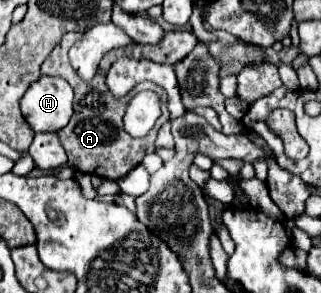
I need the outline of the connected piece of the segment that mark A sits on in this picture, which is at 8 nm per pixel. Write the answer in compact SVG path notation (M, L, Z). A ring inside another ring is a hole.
M67 32L63 36L63 40L57 44L57 48L49 54L49 58L43 62L41 66L41 72L47 74L47 76L61 76L65 78L71 88L75 90L75 102L73 102L73 116L69 120L69 124L65 128L61 128L57 134L59 134L59 140L69 156L69 166L71 168L77 168L79 172L83 174L97 174L105 180L119 180L123 176L127 176L149 152L155 150L153 142L155 142L155 134L157 130L153 128L153 132L149 132L149 136L137 140L133 136L129 136L123 128L123 114L125 114L125 108L129 104L129 100L141 92L143 88L133 88L129 96L125 96L123 100L115 100L109 92L107 92L107 86L105 86L105 74L107 70L111 68L111 64L115 60L119 60L121 56L133 56L133 58L149 58L149 60L159 60L159 62L165 62L165 58L161 60L159 56L155 56L153 52L149 52L149 56L145 56L145 46L131 46L131 48L119 48L119 50L111 50L103 56L101 64L99 64L99 72L97 76L93 78L91 84L85 84L77 74L75 70L71 68L69 64L69 58L67 58L67 50L81 38L81 32Z

